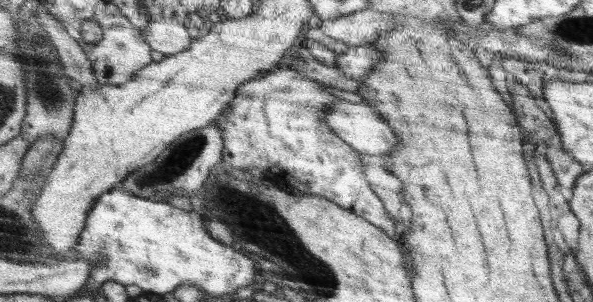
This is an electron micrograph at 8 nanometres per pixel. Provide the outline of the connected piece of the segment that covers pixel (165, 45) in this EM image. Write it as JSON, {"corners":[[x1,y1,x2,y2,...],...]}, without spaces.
{"corners":[[163,17,151,18,147,23,147,29,139,32,143,34,143,40,153,50,160,51,165,56,187,51,194,40,183,23,173,19,163,19]]}

